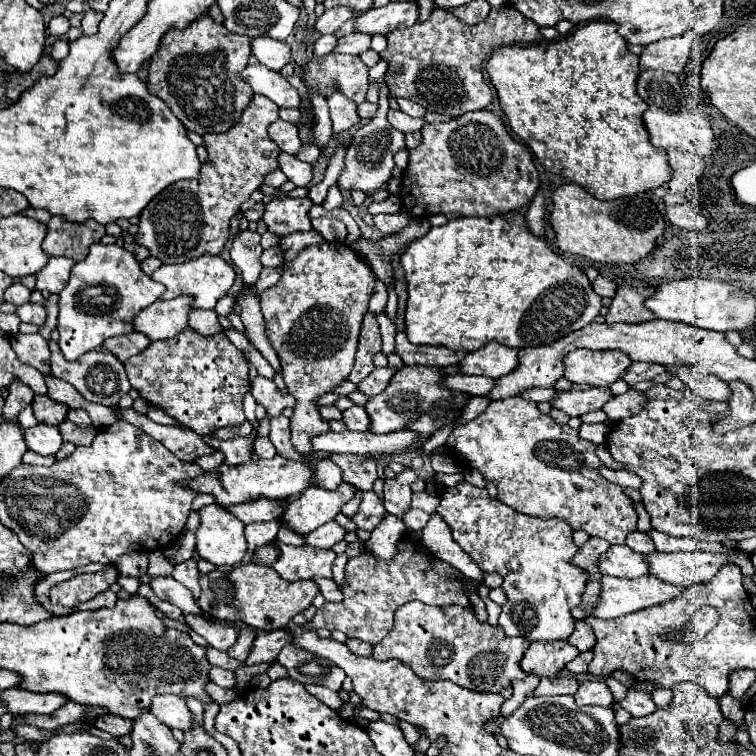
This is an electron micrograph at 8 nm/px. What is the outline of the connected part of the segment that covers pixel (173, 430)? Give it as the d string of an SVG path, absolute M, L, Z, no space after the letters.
M132 408L128 410L118 410L120 418L124 418L126 422L134 424L136 428L144 430L146 434L150 434L152 438L156 438L158 442L162 442L170 452L174 452L180 460L186 462L194 462L196 458L214 452L210 446L206 446L200 436L188 428L176 428L176 426L162 426L152 422L148 416L142 416L138 412L134 412Z

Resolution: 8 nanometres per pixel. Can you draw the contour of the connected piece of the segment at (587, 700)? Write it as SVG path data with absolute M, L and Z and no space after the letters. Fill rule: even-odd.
M586 680L586 682L582 682L578 686L578 692L574 694L574 700L576 700L578 706L586 706L586 704L610 706L614 702L606 682L598 682L598 680Z

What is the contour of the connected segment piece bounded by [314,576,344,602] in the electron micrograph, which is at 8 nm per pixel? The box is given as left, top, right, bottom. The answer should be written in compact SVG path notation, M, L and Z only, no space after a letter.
M314 578L314 582L316 582L316 586L320 588L320 594L328 600L328 602L340 602L344 596L340 594L340 590L338 590L338 584L332 580L332 578Z

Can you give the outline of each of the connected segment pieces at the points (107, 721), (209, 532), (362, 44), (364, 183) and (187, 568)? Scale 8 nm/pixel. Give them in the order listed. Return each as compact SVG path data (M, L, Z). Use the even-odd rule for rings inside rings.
M100 714L92 720L92 724L98 728L98 730L104 730L112 736L124 736L124 734L130 734L132 730L132 720L124 720L122 716L108 716L108 714Z
M210 504L200 508L200 526L196 530L196 552L200 558L216 564L216 566L234 566L246 554L246 538L244 538L244 522L240 522L234 514L218 504Z
M352 32L352 34L348 34L348 36L338 40L336 52L342 52L342 54L362 54L368 48L370 48L370 36L368 34L360 34L360 32Z
M382 84L378 88L378 110L376 110L376 116L362 128L356 130L354 138L352 138L352 144L350 148L346 150L346 156L344 156L344 170L338 178L338 186L340 188L346 188L346 190L364 190L364 192L374 192L378 188L382 188L388 178L392 176L392 168L394 168L394 154L402 148L406 148L404 144L404 134L394 130L388 120L386 120L386 112L388 112L388 90L386 86Z
M186 560L182 564L176 564L174 566L174 572L172 576L182 582L192 594L194 594L194 600L200 598L200 582L198 582L198 568L196 568L196 562L194 560Z

